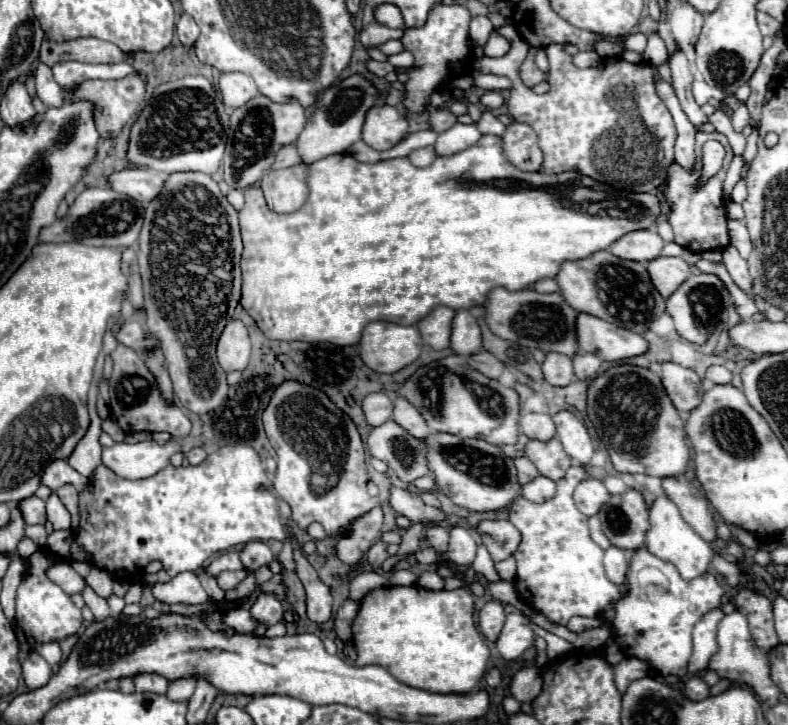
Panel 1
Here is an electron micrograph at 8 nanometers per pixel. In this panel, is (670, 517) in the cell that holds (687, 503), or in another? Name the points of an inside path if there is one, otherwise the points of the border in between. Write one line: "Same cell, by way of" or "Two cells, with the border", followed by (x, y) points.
Two cells, with the border (664, 495), (678, 507), (682, 518), (694, 529), (698, 536), (701, 536), (706, 542), (714, 544)

